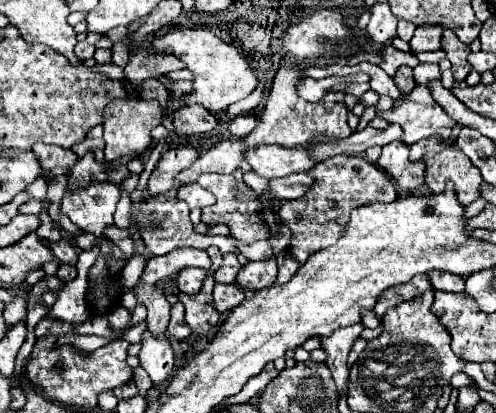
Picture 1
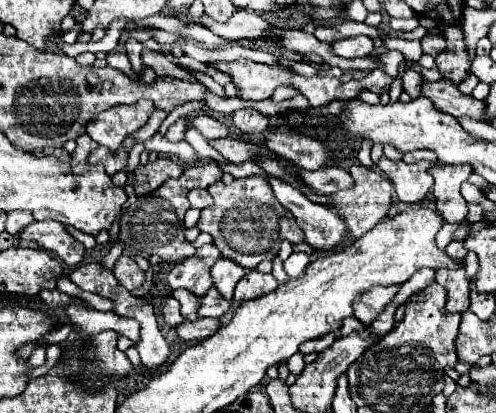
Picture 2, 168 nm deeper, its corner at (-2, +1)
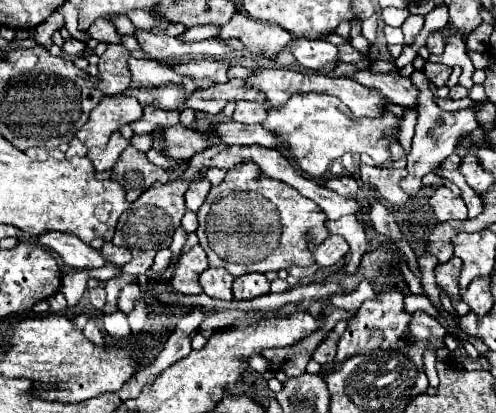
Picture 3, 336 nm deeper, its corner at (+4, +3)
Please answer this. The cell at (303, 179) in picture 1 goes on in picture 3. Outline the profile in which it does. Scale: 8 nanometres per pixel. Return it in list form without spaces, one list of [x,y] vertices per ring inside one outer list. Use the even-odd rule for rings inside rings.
[[[338,177],[338,179],[330,179],[328,183],[328,189],[332,189],[332,191],[336,191],[338,195],[356,195],[356,191],[358,191],[358,183],[356,183],[356,179],[352,179],[352,177]]]

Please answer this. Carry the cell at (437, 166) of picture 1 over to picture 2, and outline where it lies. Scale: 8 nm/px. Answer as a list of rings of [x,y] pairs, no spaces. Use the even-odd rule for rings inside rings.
[[[434,165],[430,169],[434,177],[436,209],[446,223],[458,223],[468,213],[468,203],[460,195],[460,185],[472,175],[470,165]]]

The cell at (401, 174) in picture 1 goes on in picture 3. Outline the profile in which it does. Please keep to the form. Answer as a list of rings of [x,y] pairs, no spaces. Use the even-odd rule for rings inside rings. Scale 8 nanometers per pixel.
[[[362,165],[360,169],[360,179],[374,187],[386,201],[396,203],[396,205],[404,205],[408,201],[408,195],[404,195],[404,191],[400,189],[400,179],[404,177],[406,169],[378,169],[378,167],[368,167]]]

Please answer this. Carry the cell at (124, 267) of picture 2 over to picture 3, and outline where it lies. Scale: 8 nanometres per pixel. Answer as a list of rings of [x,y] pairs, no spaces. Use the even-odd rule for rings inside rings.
[[[106,241],[104,247],[100,249],[100,253],[104,253],[104,257],[110,261],[110,263],[116,263],[116,265],[124,265],[126,261],[130,261],[130,251],[124,249],[124,247],[118,247],[114,245],[112,241]]]

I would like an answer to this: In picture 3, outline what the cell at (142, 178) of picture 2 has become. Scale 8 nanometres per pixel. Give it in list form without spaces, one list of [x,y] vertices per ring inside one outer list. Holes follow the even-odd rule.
[[[128,147],[114,165],[112,179],[124,185],[124,189],[128,191],[128,201],[132,203],[136,201],[136,197],[140,197],[140,193],[144,193],[144,189],[148,189],[156,181],[166,183],[168,173],[152,165],[144,153],[136,151],[134,147]]]

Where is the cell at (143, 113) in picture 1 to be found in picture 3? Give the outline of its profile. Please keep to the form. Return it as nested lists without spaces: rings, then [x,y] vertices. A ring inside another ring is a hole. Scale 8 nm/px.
[[[114,95],[104,97],[92,111],[88,123],[76,133],[84,147],[100,147],[104,149],[110,133],[128,125],[142,117],[142,105],[136,97],[130,95]]]

